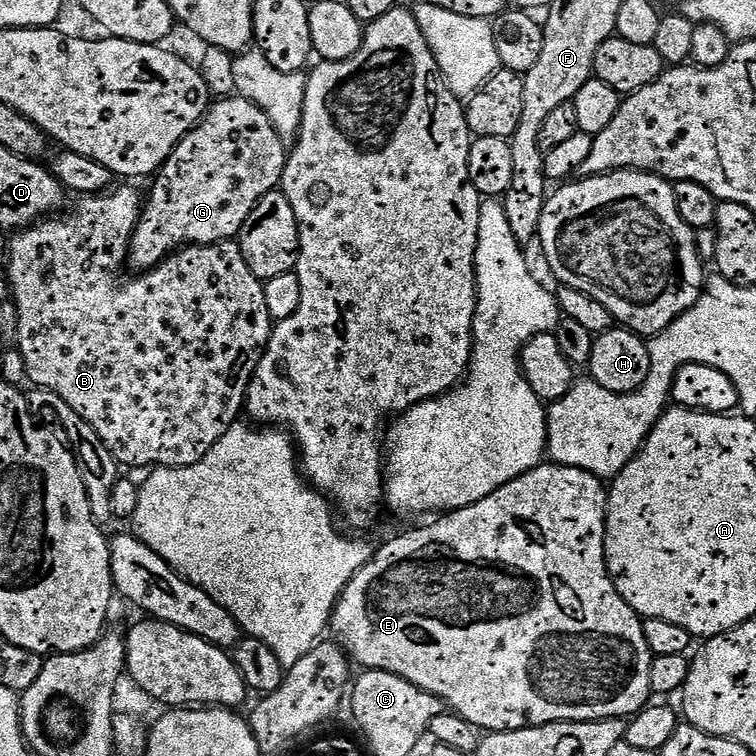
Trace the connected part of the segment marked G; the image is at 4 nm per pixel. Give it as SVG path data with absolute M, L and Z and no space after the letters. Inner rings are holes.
M239 94L231 95L209 107L203 121L185 134L172 156L155 173L151 181L152 193L149 196L147 193L140 221L128 246L127 263L140 268L136 270L157 268L173 252L194 244L221 244L223 240L236 240L257 202L268 192L280 188L286 159L285 141L281 140L270 118L262 114L257 104Z

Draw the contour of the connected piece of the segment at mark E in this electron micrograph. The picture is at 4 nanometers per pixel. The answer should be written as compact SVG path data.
M545 462L539 464L534 470L530 470L526 474L522 474L518 478L514 478L510 482L506 482L506 486L502 486L498 490L494 490L494 494L490 494L486 498L482 498L478 502L474 502L465 508L458 508L455 512L449 512L441 515L433 524L428 524L425 528L416 528L413 532L404 532L401 536L393 538L389 544L384 544L381 548L375 549L374 555L368 561L366 566L362 566L362 570L358 570L358 574L354 574L354 578L350 578L350 582L346 586L346 590L340 595L340 601L336 603L336 608L332 612L331 631L336 631L335 639L339 641L345 652L361 669L382 670L390 674L398 674L398 678L406 678L408 682L414 682L414 686L418 686L422 690L426 690L430 694L437 696L439 700L443 700L445 705L457 716L466 718L466 722L470 722L474 727L489 732L509 732L510 730L522 730L523 728L533 728L534 726L542 726L543 724L557 724L558 722L566 722L567 720L615 720L617 718L632 718L641 708L649 703L650 697L653 695L650 686L650 666L653 662L652 651L646 642L646 634L644 633L644 620L636 615L633 610L622 598L622 594L618 594L618 590L614 586L612 576L608 572L608 559L604 553L604 539L606 538L606 530L608 529L608 493L605 481L601 477L590 474L581 468L571 468L565 464L555 462Z

